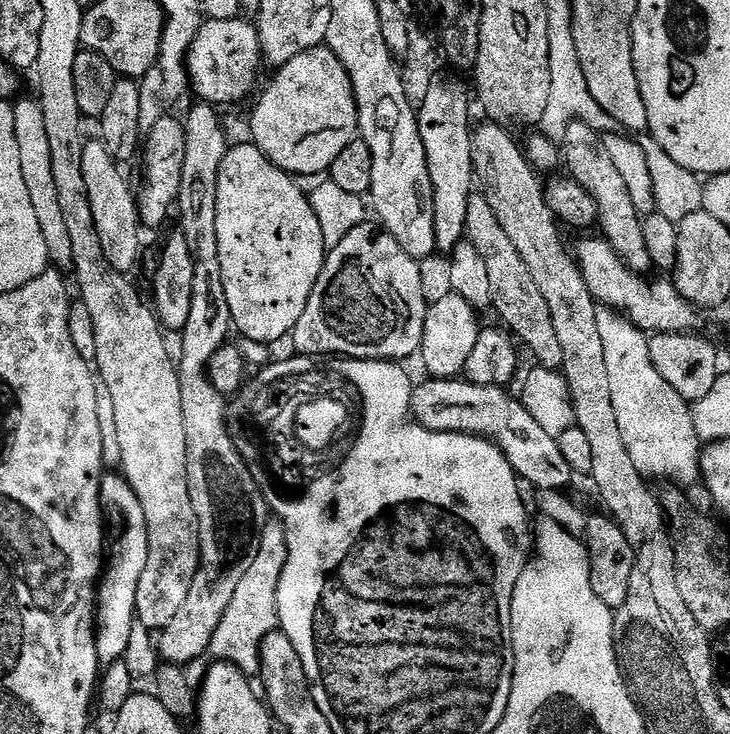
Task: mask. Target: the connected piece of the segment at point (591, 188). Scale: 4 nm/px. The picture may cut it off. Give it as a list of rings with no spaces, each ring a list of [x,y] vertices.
[[[575,120],[566,130],[566,136],[562,143],[562,160],[568,163],[567,175],[577,180],[594,202],[598,202],[598,225],[603,239],[608,241],[613,250],[624,259],[630,270],[641,274],[653,271],[650,254],[646,251],[646,241],[642,235],[642,214],[634,206],[629,191],[626,190],[626,181],[622,174],[614,166],[609,151],[606,150],[604,136],[595,132],[590,126],[580,120]]]

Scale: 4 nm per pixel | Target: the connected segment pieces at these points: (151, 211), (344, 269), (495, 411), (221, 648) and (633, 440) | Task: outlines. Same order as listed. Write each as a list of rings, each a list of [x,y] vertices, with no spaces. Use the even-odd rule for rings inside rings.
[[[175,115],[167,116],[154,122],[154,126],[146,134],[142,144],[142,157],[144,156],[144,189],[138,192],[140,222],[145,229],[160,228],[168,220],[168,215],[173,215],[176,208],[176,199],[182,186],[182,165],[186,163],[186,130],[184,120]]]
[[[376,222],[360,224],[325,255],[322,274],[318,274],[318,282],[314,282],[310,302],[306,302],[302,318],[298,318],[290,343],[299,355],[313,358],[336,356],[400,362],[405,359],[403,356],[415,357],[423,342],[423,326],[430,305],[429,298],[424,297],[424,276],[420,268],[421,265],[406,254],[383,225]]]
[[[425,378],[420,385],[410,392],[414,403],[410,412],[418,419],[419,427],[428,428],[434,434],[455,434],[464,432],[468,436],[482,436],[498,445],[502,454],[510,462],[517,477],[521,481],[533,484],[537,490],[564,490],[574,480],[566,458],[562,458],[562,450],[558,450],[556,436],[542,426],[526,410],[519,399],[516,400],[504,388],[494,386],[478,386],[463,378],[435,379]]]
[[[269,518],[262,530],[258,554],[254,562],[250,562],[250,570],[242,574],[238,590],[234,590],[234,598],[230,598],[230,606],[226,606],[222,622],[218,622],[218,630],[214,630],[214,638],[210,638],[210,646],[206,653],[207,659],[210,658],[209,661],[233,664],[246,674],[259,673],[262,642],[266,634],[277,631],[280,623],[278,582],[282,578],[287,557],[284,524],[278,518]]]
[[[597,307],[598,314],[598,335],[602,337],[602,351],[606,357],[606,371],[610,378],[610,398],[614,402],[614,414],[618,417],[618,430],[622,430],[622,442],[626,442],[626,450],[630,454],[630,459],[634,461],[634,466],[638,466],[638,470],[645,476],[656,480],[668,480],[669,485],[685,490],[691,489],[691,484],[699,485],[702,480],[700,471],[700,458],[702,455],[702,441],[698,438],[698,434],[694,430],[694,418],[692,417],[692,409],[689,401],[682,398],[682,394],[678,394],[678,390],[674,390],[674,386],[670,386],[670,382],[666,382],[666,378],[662,378],[662,374],[658,374],[658,370],[654,368],[654,361],[650,358],[650,339],[649,333],[643,332],[638,326],[630,323],[623,314],[616,311],[615,308]]]

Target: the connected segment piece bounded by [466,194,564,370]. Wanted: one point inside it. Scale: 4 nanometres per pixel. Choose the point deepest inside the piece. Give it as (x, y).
(523, 312)

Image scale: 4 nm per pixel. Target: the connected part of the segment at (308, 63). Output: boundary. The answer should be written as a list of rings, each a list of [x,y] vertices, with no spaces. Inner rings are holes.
[[[321,46],[298,54],[298,58],[290,58],[290,62],[281,66],[273,76],[276,77],[265,86],[252,112],[251,143],[261,148],[274,166],[291,177],[329,171],[338,154],[357,139],[360,131],[356,99],[346,66],[327,46]]]

